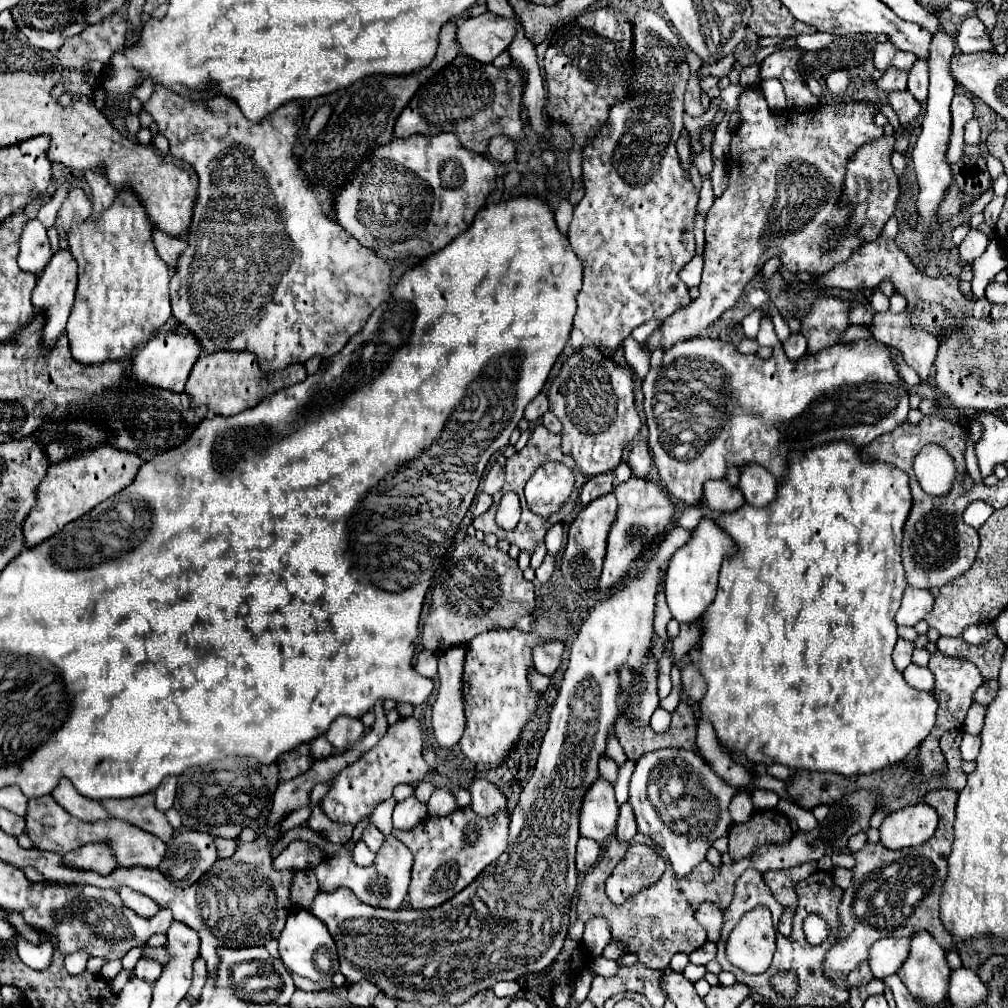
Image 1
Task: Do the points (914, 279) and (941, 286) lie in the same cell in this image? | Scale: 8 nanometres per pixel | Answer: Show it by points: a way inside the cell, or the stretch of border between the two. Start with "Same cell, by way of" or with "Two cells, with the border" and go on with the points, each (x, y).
Same cell, by way of (925, 288)

